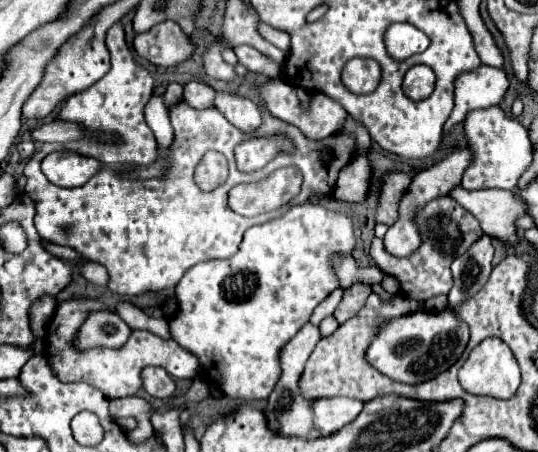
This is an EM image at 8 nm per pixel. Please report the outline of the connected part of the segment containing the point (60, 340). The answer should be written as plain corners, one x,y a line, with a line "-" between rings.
81,298
81,300
65,300
57,306
53,320
49,322
43,338
43,356
47,358
53,374
61,382
87,382
93,388
99,388
105,398
125,398
135,396
141,390
141,370
145,366
161,366
165,368
173,378
185,378
193,380
199,370
199,360
181,348
175,340
163,340
151,332
137,330
129,336
129,340
121,348
87,348
79,350
75,346
75,336
81,328
81,324
87,320
92,311
105,310
103,300
99,298

